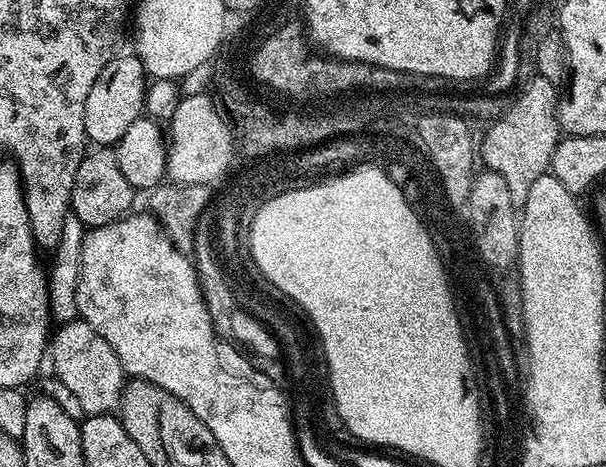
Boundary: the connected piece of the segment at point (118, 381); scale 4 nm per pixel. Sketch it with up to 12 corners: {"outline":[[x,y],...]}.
{"outline":[[80,318],[53,332],[53,378],[86,415],[121,404],[112,345]]}

